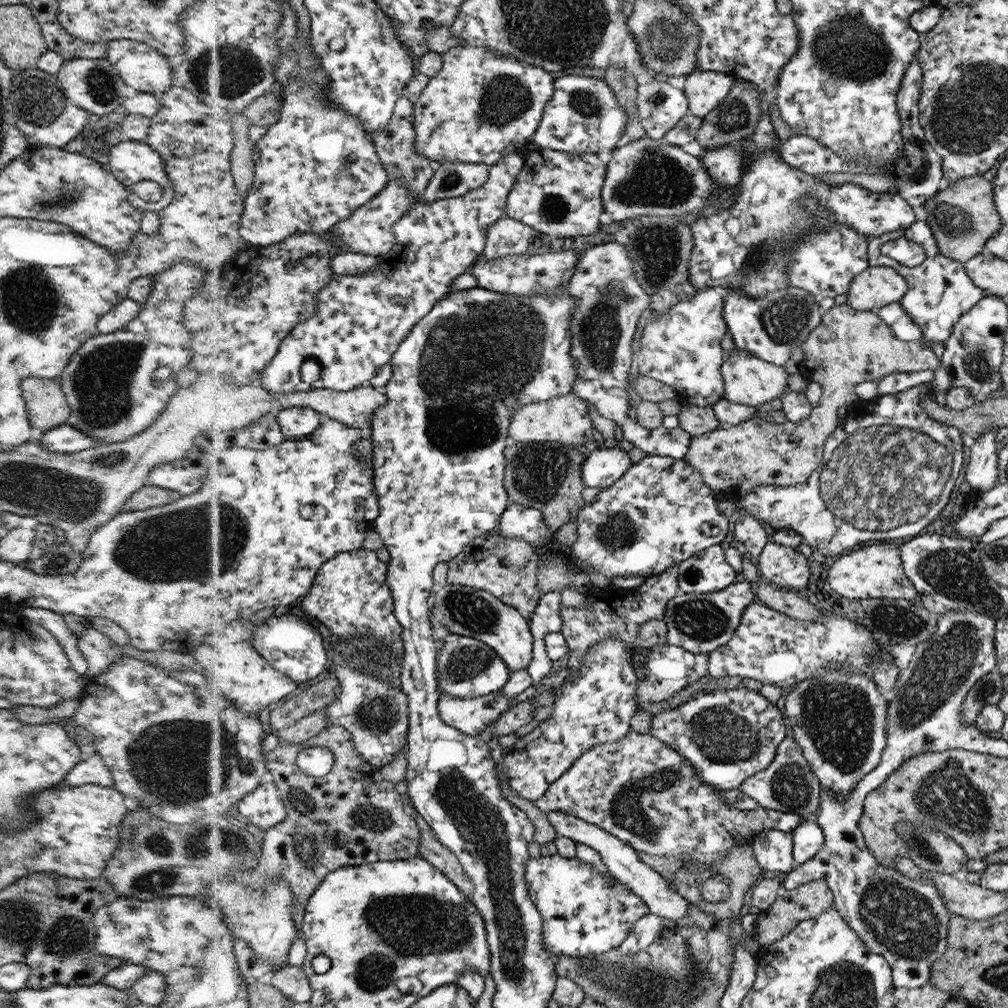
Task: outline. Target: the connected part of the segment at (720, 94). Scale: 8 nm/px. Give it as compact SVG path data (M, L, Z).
M698 71L686 76L683 91L689 99L689 112L704 118L712 113L733 89L734 76L722 71Z

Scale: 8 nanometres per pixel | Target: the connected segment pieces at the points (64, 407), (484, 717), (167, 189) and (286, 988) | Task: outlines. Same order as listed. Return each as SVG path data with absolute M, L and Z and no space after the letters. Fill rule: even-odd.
M26 377L21 389L32 428L46 433L68 422L71 408L58 379Z
M501 691L468 699L445 693L441 696L439 709L444 722L458 727L464 734L478 737L507 710L511 700Z
M122 139L116 146L110 149L108 169L110 172L126 187L128 191L128 200L138 209L142 211L151 210L159 212L164 210L173 199L173 188L170 179L165 171L165 164L162 157L147 142L136 142L134 140ZM140 180L154 180L163 190L162 197L157 202L146 202L140 199L136 193L132 191L132 186Z
M292 964L285 966L285 968L276 970L269 980L294 1001L312 1002L314 998L313 982L302 966Z

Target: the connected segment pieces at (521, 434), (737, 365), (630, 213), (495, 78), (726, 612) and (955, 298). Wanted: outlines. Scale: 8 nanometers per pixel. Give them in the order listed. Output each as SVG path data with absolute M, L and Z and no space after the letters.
M573 392L551 398L550 401L531 402L510 417L510 437L517 443L524 444L530 442L559 442L560 444L576 444L582 449L588 449L593 444L593 426L590 415L588 414L588 405L586 401L576 396Z
M737 348L726 352L726 361L721 370L725 381L724 398L730 402L756 407L782 396L790 378L784 367L774 366L773 363L765 362L764 359Z
M648 136L625 141L612 151L612 159L607 165L601 199L614 222L646 215L700 216L704 210L707 217L735 205L739 195L738 188L729 186L722 192L697 156L685 152L682 147L657 142Z
M458 45L456 48L449 50L445 56L445 65L442 72L436 77L432 78L430 85L416 100L415 104L415 129L418 133L417 145L419 153L431 158L436 164L442 164L444 161L460 161L467 163L485 164L491 167L498 161L502 160L506 155L512 153L522 152L526 146L512 146L512 144L528 144L532 134L537 132L538 125L544 117L544 106L548 105L556 92L556 81L548 72L539 66L532 66L525 60L518 60L517 58L507 57L500 51L489 49L483 46Z
M720 545L694 553L678 564L678 580L685 594L680 594L672 602L672 614L663 620L670 624L667 628L667 643L685 647L694 654L710 654L724 646L733 638L740 624L744 609L754 603L755 585L748 581L734 582L736 572L724 560L724 550Z
M919 217L901 235L912 240L912 242L917 242L925 250L926 258L922 264L910 268L884 256L881 253L881 246L895 238L895 235L891 233L881 234L869 239L869 264L871 266L888 266L905 277L906 282L909 283L909 292L899 303L909 318L912 318L920 326L923 340L930 342L947 341L950 334L953 333L953 327L966 313L969 313L970 309L977 305L979 301L982 301L982 298L987 298L988 292L982 290L973 280L968 278L968 272L962 262L948 258L941 253L937 239L934 238L933 230L930 230L923 217Z

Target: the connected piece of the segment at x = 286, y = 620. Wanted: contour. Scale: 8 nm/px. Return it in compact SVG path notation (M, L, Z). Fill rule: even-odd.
M290 613L282 615L282 618L270 618L258 628L258 638L254 638L254 646L258 646L257 649L262 650L262 654L270 658L270 662L278 670L293 678L297 683L308 682L324 674L330 662L328 647L314 624L315 620L305 613L303 616Z

